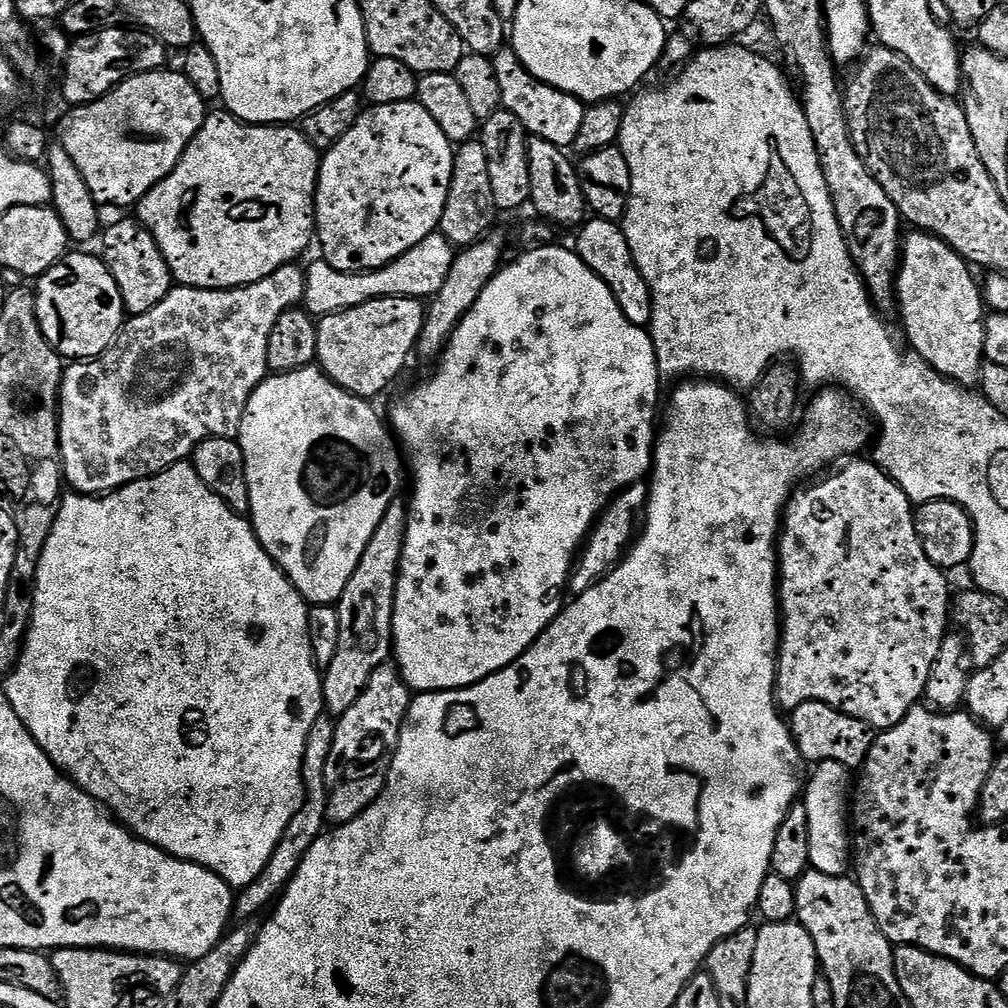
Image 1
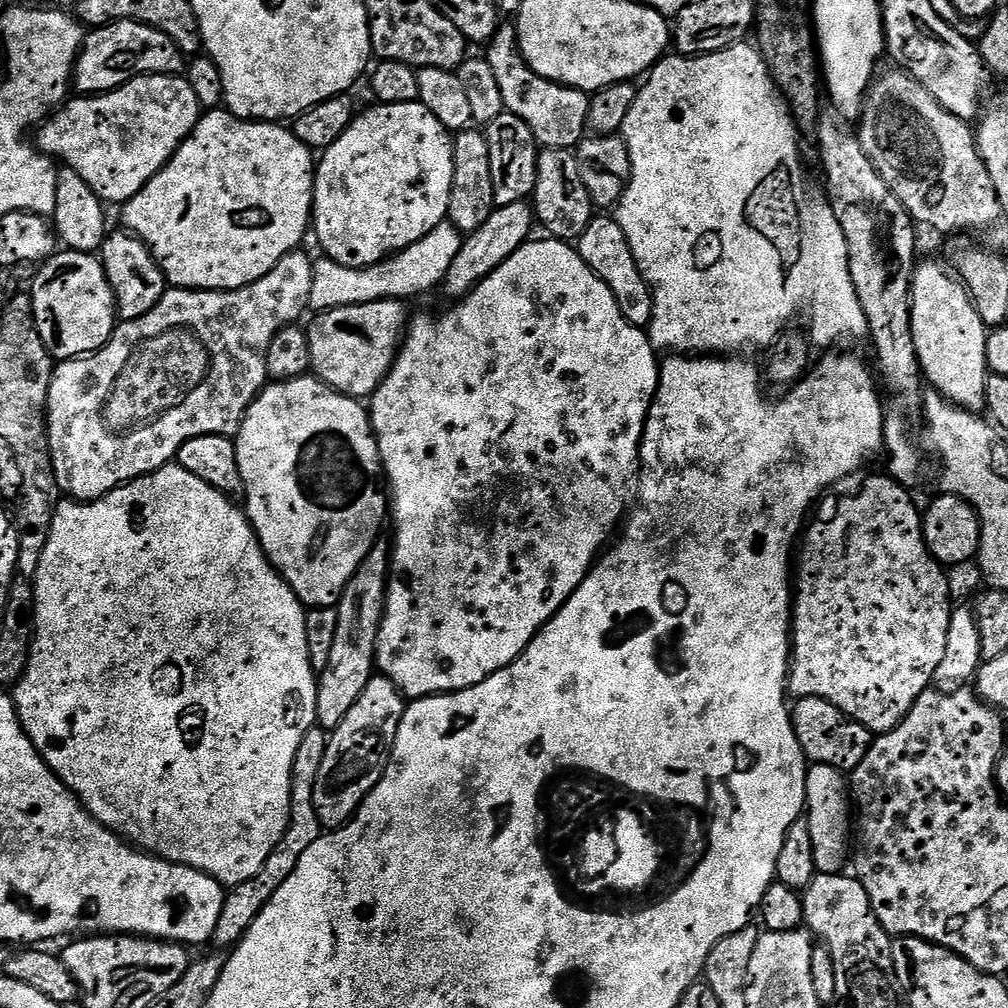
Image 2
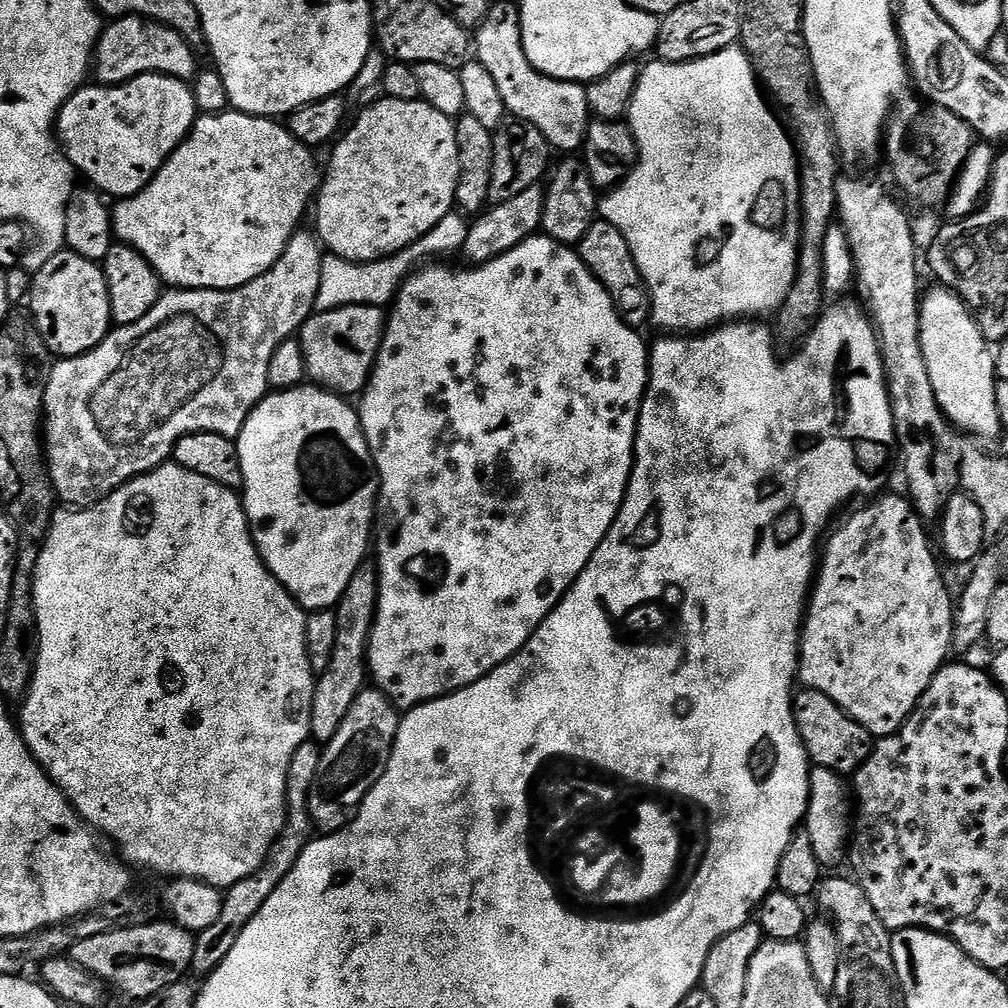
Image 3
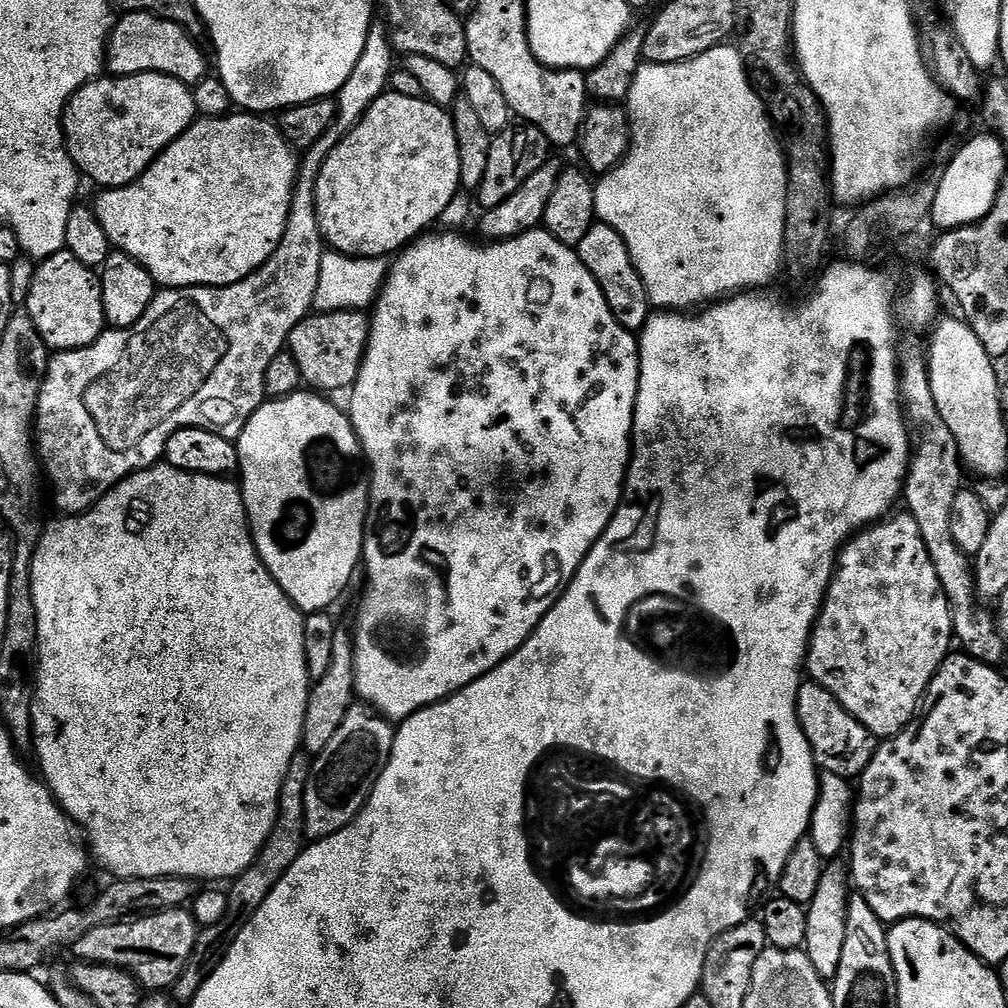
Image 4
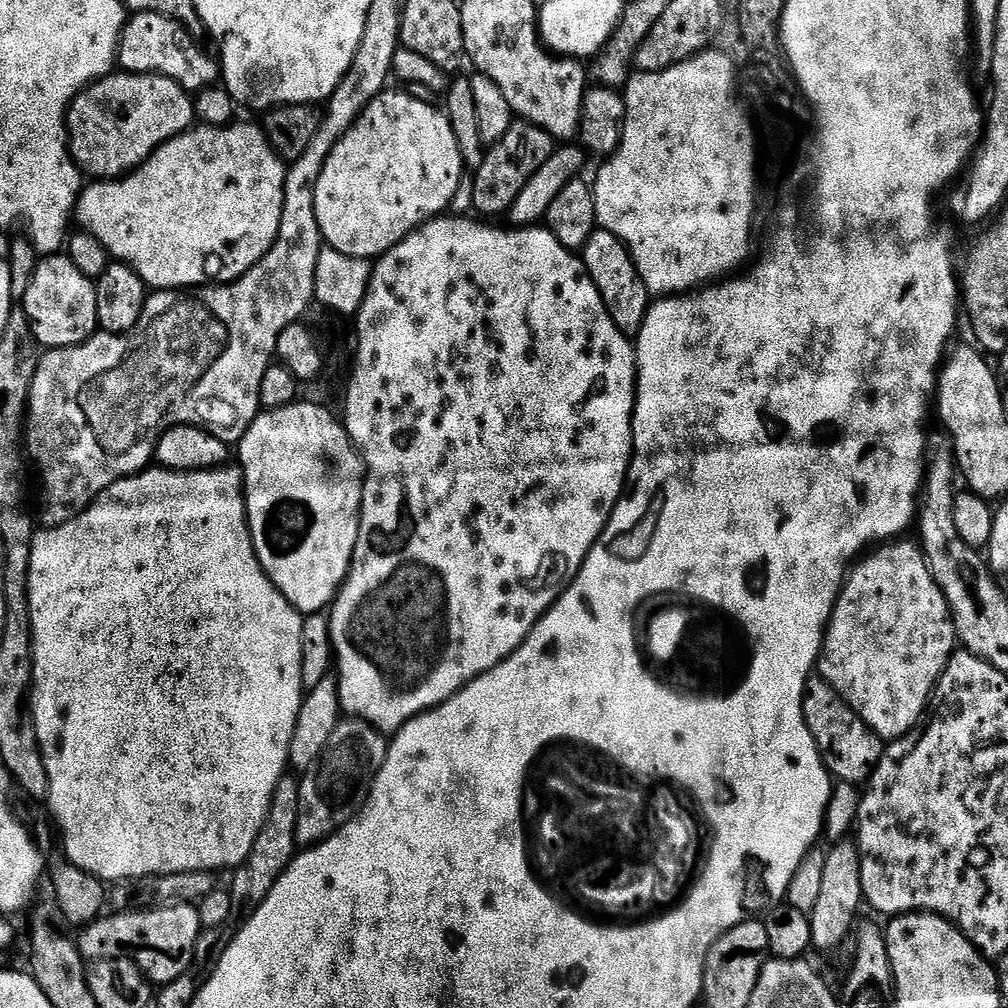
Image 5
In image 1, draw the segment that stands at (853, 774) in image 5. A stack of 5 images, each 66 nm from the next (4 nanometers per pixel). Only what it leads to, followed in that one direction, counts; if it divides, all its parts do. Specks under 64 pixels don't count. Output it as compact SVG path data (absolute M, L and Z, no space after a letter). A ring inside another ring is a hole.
M802 702L802 706L791 709L790 727L796 740L796 749L812 766L822 762L838 762L850 770L859 769L866 754L870 754L874 739L874 729L869 724L850 714L834 710L822 702Z

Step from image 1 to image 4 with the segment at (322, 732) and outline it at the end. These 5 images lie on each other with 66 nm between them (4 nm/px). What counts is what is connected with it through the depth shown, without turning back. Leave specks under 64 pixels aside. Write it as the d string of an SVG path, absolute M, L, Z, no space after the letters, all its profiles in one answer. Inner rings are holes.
M298 754L290 762L286 770L286 778L282 778L282 790L280 791L280 812L276 815L274 830L270 830L270 838L262 846L255 864L251 864L242 875L231 881L227 889L228 909L226 914L216 924L201 927L196 934L194 950L190 954L190 962L186 962L184 972L174 985L175 999L181 1000L184 1006L191 1005L192 999L202 990L202 986L208 980L208 973L218 970L218 966L226 958L230 946L242 934L244 927L254 918L258 906L266 902L270 890L294 866L294 862L306 847L304 834L304 807L306 806L306 782L312 773L312 760L307 755Z

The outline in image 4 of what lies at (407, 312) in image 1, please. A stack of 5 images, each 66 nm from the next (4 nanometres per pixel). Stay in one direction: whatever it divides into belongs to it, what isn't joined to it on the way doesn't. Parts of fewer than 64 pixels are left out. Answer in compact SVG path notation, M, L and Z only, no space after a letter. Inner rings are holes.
M363 311L358 312L322 312L305 316L294 330L290 330L286 351L298 362L298 370L302 370L304 384L309 389L320 394L332 394L328 392L340 392L351 389L352 384L358 378L358 370L364 361L364 351L368 345L369 317Z

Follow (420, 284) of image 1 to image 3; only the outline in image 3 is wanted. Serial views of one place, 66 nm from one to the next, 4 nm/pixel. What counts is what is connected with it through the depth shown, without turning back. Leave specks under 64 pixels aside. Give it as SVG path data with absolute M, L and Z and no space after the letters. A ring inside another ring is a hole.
M453 210L430 230L430 234L423 236L401 252L387 256L381 260L372 260L369 264L355 264L341 256L325 255L322 262L322 278L318 282L315 311L329 312L342 306L355 304L375 304L377 306L391 305L396 299L407 276L411 276L417 266L431 261L433 258L448 258L451 252L459 253L466 242L469 221L459 211Z

